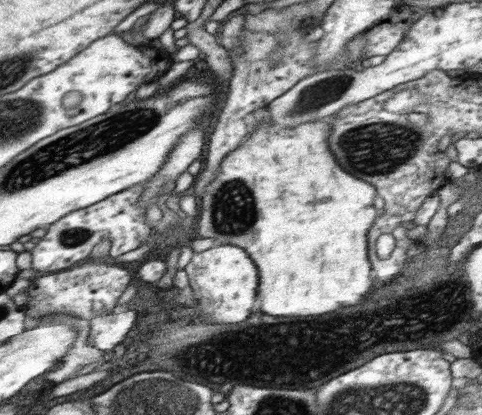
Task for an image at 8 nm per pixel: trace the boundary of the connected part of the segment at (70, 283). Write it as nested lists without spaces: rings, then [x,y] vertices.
[[[85,263],[81,267],[73,267],[69,271],[59,271],[59,273],[49,273],[30,280],[25,290],[27,294],[26,308],[23,315],[45,314],[47,311],[67,312],[72,316],[77,316],[86,320],[92,317],[111,313],[113,306],[123,290],[131,283],[129,271],[121,267],[105,263],[105,265],[95,265],[95,263]]]

